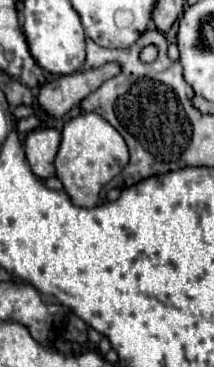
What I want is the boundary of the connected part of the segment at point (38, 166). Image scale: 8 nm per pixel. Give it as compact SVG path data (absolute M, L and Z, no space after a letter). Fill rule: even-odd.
M35 129L25 139L25 155L35 177L41 181L55 175L53 159L61 143L61 133L57 129Z

